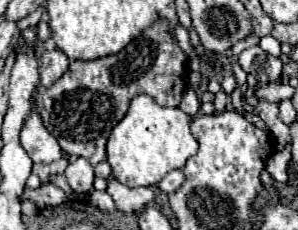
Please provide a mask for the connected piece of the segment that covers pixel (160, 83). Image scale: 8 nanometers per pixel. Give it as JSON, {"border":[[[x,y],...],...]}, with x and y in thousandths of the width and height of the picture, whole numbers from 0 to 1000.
{"border":[[[530,83],[470,161],[490,161],[490,222],[463,187],[436,187],[369,248],[242,265],[228,309],[168,387],[128,413],[121,483],[221,674],[282,683],[309,717],[349,700],[356,613],[376,552],[423,500],[436,430],[470,404],[497,404],[544,465],[597,465],[611,404],[631,378],[631,248],[564,143],[557,83]]]}

